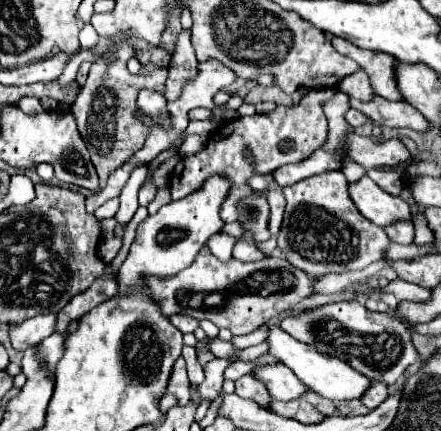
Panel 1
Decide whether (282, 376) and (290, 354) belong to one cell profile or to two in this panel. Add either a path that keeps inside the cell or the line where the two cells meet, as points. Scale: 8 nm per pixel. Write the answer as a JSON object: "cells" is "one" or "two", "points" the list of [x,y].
{"cells":"two","points":[[279,363],[290,368],[293,374],[307,386],[308,391]]}

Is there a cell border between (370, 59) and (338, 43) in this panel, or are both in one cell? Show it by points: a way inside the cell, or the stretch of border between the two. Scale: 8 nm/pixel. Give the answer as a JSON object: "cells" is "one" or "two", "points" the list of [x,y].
{"cells":"one","points":[[354,51]]}

